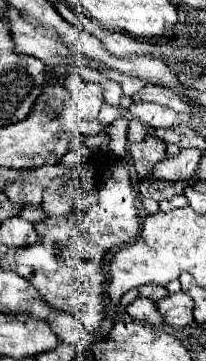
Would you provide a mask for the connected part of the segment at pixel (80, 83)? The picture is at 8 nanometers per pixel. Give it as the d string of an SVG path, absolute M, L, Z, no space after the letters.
M78 73L68 75L66 87L72 91L72 103L64 111L64 129L72 135L92 135L106 129L98 123L98 111L102 107L102 85L82 79Z

